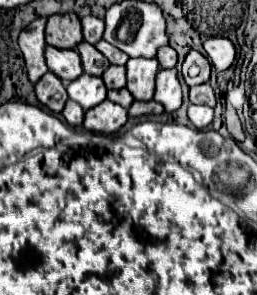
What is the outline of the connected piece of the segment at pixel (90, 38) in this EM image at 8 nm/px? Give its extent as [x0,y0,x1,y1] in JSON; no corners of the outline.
[82,16,104,44]

